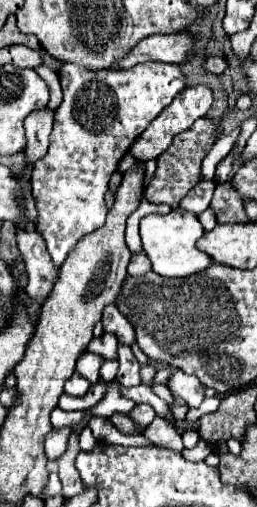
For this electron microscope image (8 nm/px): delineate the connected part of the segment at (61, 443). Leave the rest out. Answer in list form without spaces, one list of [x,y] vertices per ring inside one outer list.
[[[63,428],[63,430],[51,430],[47,434],[47,440],[45,440],[45,454],[47,454],[47,460],[49,462],[55,462],[63,450],[67,450],[67,430],[71,428]]]

